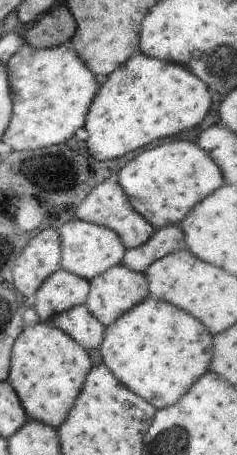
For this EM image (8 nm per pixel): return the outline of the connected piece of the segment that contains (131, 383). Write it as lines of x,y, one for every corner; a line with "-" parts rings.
147,297
129,309
113,325
104,328
104,336
98,347
105,364
111,373
135,395
155,407
156,410
175,405
200,377
209,372
213,355
214,336
190,313
179,309
166,301

